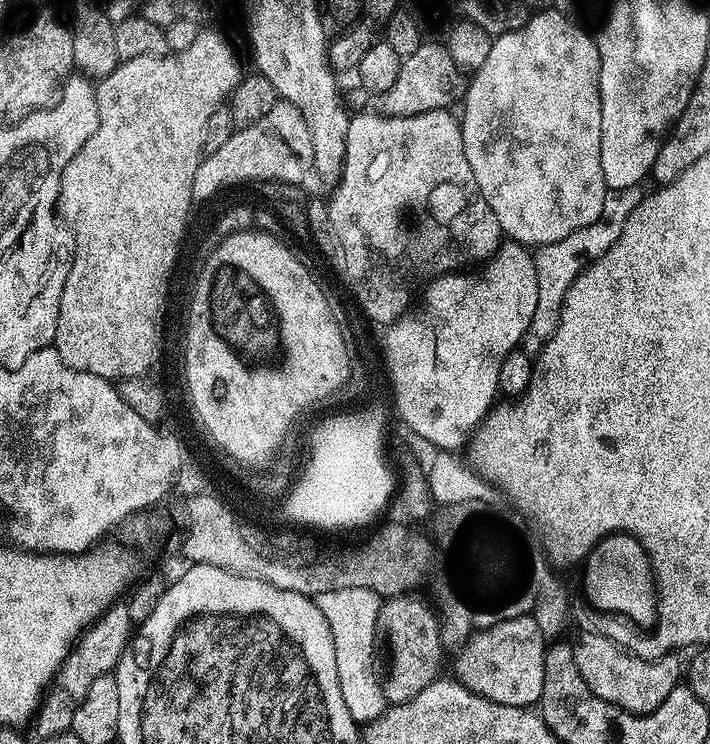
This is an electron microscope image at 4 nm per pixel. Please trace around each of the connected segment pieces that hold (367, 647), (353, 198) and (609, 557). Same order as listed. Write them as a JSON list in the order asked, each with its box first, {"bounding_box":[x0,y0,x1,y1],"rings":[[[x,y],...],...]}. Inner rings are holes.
[{"bounding_box":[314,588,384,706],"rings":[[[347,588],[330,590],[326,594],[315,597],[314,601],[315,608],[320,612],[332,636],[342,702],[346,702],[349,706],[381,703],[384,700],[384,690],[379,683],[371,684],[368,681],[368,662],[372,656],[371,650],[376,636],[378,640],[382,597],[374,594],[374,590]]]},{"bounding_box":[327,110,502,326],"rings":[[[369,110],[361,116],[353,115],[349,122],[349,133],[346,140],[346,154],[344,172],[340,182],[335,186],[332,200],[327,201],[328,218],[331,230],[339,244],[339,255],[344,255],[344,272],[349,276],[348,284],[352,287],[355,303],[359,311],[370,321],[377,320],[380,326],[387,325],[396,319],[413,303],[412,292],[408,287],[419,280],[431,282],[438,276],[455,273],[464,270],[467,264],[479,265],[492,259],[497,248],[502,243],[502,233],[498,218],[490,210],[486,198],[482,198],[482,190],[478,190],[478,182],[474,182],[474,170],[470,170],[470,162],[466,158],[466,150],[462,142],[462,124],[459,119],[452,117],[448,110],[439,112],[423,112],[413,116],[381,116],[375,111]]]},{"bounding_box":[584,533,659,629],"rings":[[[613,533],[603,538],[588,556],[585,570],[584,588],[596,609],[618,612],[642,628],[653,629],[657,625],[659,595],[655,573],[644,547],[636,539],[624,533]]]}]

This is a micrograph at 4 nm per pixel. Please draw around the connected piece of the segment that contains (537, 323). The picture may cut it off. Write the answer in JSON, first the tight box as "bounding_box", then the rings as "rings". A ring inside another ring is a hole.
{"bounding_box":[522,187,641,353],"rings":[[[639,187],[609,191],[604,198],[602,214],[590,226],[574,230],[574,234],[566,234],[566,238],[541,243],[537,247],[540,249],[535,249],[532,261],[538,274],[538,306],[534,306],[534,318],[530,318],[530,326],[524,333],[522,348],[525,352],[539,353],[545,342],[554,334],[554,330],[558,330],[558,318],[568,287],[576,281],[576,275],[589,262],[606,254],[606,250],[610,250],[610,246],[618,240],[618,234],[622,234],[626,218],[630,218],[630,214],[641,202],[640,191]]]}

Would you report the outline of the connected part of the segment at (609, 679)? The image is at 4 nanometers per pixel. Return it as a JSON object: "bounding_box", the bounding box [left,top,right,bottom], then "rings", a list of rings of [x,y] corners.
{"bounding_box":[571,632,682,716],"rings":[[[580,632],[576,640],[571,641],[574,654],[574,666],[578,666],[578,674],[582,674],[586,686],[608,702],[634,716],[649,716],[654,710],[670,698],[670,690],[674,690],[682,680],[682,660],[679,655],[668,654],[661,660],[642,660],[638,656],[630,656],[622,652],[618,645],[608,636],[600,632]]]}

